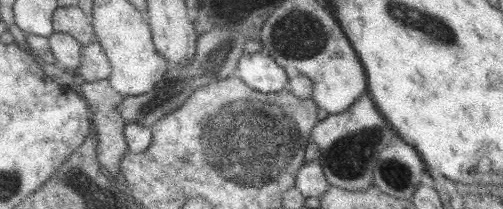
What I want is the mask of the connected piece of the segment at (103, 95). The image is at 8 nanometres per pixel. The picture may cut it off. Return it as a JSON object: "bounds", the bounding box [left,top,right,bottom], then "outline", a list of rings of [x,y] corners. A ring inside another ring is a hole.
{"bounds":[81,79,129,177],"outline":[[[107,79],[92,82],[85,81],[81,85],[81,90],[82,94],[84,94],[84,98],[88,101],[91,111],[93,112],[91,122],[92,127],[95,128],[95,139],[97,140],[97,160],[111,177],[119,175],[121,172],[119,167],[121,156],[125,156],[129,148],[124,134],[126,122],[122,118],[122,115],[118,114],[117,106],[126,96],[116,92]]]}

